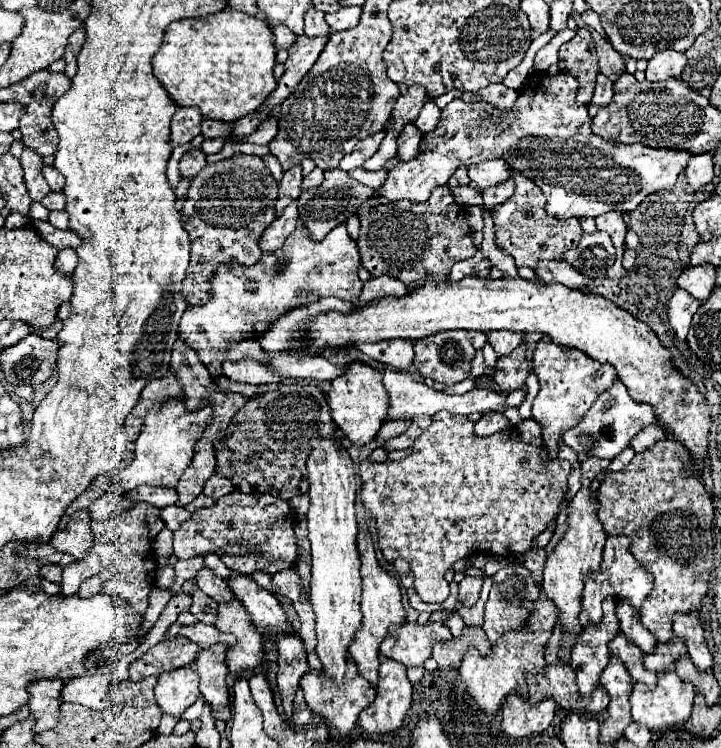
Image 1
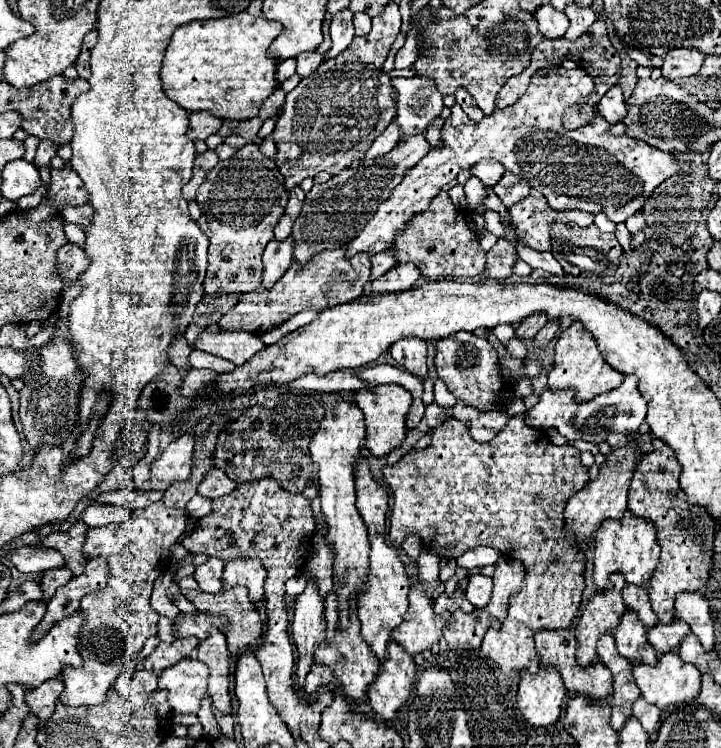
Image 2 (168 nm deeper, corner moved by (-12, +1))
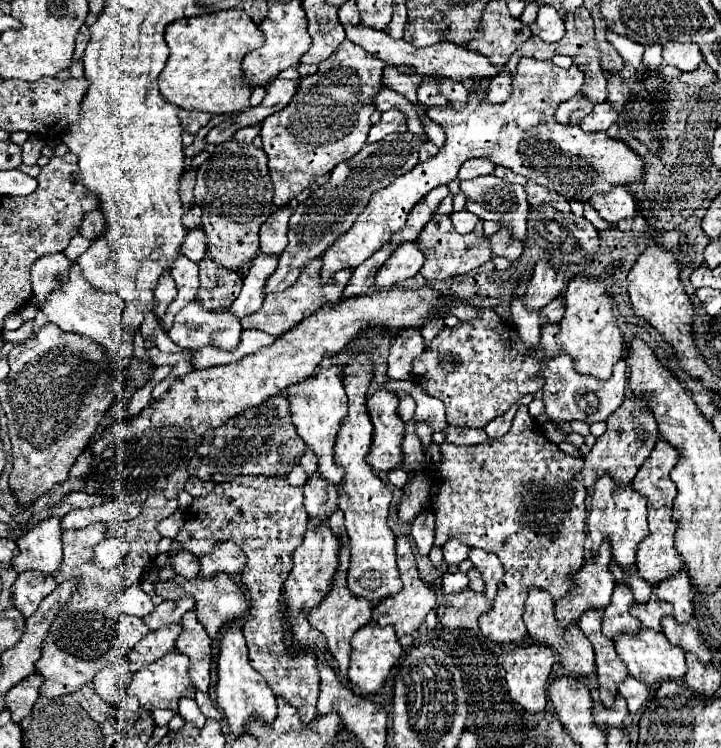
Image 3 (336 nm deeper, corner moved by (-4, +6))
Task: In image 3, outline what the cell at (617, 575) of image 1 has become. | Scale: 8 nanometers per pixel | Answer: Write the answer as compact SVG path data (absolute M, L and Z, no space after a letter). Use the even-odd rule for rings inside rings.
M604 474L598 478L594 486L594 496L590 504L588 516L588 536L592 538L592 554L600 548L604 540L612 544L612 556L620 566L630 566L636 562L636 544L648 536L648 522L646 522L646 498L628 484L616 484L612 476Z

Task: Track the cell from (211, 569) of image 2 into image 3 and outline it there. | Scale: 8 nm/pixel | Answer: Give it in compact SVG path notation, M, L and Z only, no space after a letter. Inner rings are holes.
M180 548L180 550L176 550L174 556L172 556L172 552L170 552L168 558L170 558L170 564L172 564L172 568L176 570L176 574L184 576L186 580L192 580L192 578L198 576L198 570L200 570L198 558L196 558L194 554L190 554L188 550Z

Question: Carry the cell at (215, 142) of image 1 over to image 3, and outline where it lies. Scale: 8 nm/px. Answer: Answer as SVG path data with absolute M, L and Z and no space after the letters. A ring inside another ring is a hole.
M248 126L248 128L242 128L234 134L234 140L240 140L240 142L252 142L256 136L260 134L260 126Z

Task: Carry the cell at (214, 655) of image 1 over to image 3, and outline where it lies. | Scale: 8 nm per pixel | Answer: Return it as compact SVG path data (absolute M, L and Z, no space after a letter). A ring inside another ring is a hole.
M188 610L182 616L182 632L176 640L176 650L190 658L190 682L196 690L208 692L210 684L210 666L212 666L212 652L210 652L210 636L204 632L202 624L196 620L196 612Z

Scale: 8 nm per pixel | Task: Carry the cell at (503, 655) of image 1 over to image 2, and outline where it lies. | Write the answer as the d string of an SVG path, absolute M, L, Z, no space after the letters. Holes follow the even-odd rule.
M516 415L508 425L488 443L474 441L468 427L448 417L442 425L428 431L430 445L420 451L406 453L396 465L384 465L384 481L394 497L390 515L390 541L400 547L408 535L418 535L422 543L438 559L458 559L462 553L486 545L498 550L503 557L522 559L526 567L526 579L518 595L512 595L506 623L498 629L490 629L478 649L480 657L488 657L504 681L518 679L522 673L538 671L538 657L534 649L534 635L538 631L568 629L578 613L584 591L584 557L576 549L564 545L564 505L584 487L588 481L588 469L580 463L580 451L572 445L556 447L548 441L548 435L540 429L532 429L524 423L522 415Z

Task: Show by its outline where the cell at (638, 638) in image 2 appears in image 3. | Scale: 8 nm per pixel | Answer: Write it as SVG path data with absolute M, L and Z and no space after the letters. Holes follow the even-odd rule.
M618 582L612 594L610 604L604 608L602 616L602 634L608 638L614 638L620 632L632 630L636 632L640 628L640 620L630 614L630 604L632 604L632 590L628 584Z

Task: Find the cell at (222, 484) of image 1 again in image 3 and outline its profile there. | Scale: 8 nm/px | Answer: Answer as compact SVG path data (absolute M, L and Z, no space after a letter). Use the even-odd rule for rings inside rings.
M190 478L188 482L186 482L186 486L184 486L184 490L190 494L190 496L206 496L206 494L210 494L212 492L212 488L214 488L214 482L204 482L204 480L200 480L200 478Z

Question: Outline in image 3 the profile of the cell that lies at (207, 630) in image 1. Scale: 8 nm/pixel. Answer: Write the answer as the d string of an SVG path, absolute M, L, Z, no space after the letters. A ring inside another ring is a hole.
M184 596L184 598L178 598L178 600L166 600L162 604L158 604L154 608L154 612L150 612L148 616L142 618L142 622L150 628L150 630L156 630L164 624L180 624L180 618L186 610L193 610L195 607L194 598L190 596Z

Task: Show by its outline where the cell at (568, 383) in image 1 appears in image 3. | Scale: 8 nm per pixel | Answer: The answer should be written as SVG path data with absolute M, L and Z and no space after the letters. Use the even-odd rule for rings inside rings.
M576 274L566 288L566 314L560 320L560 334L556 336L556 342L574 358L576 370L598 380L608 380L612 366L624 352L624 336L618 328L612 302L612 292L604 280L600 280L600 276L590 278Z

